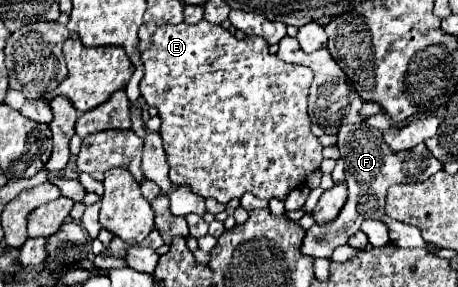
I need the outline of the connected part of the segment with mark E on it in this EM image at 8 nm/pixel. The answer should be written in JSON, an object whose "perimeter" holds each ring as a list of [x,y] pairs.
{"perimeter":[[[200,20],[194,26],[186,24],[186,22],[182,22],[182,24],[166,24],[166,26],[160,26],[160,30],[156,30],[156,34],[152,38],[152,46],[142,52],[142,62],[144,62],[144,78],[140,82],[140,92],[146,98],[148,106],[156,106],[158,108],[158,114],[162,118],[160,136],[162,136],[162,142],[164,142],[166,160],[168,160],[168,166],[170,166],[170,180],[172,180],[174,186],[188,184],[202,198],[216,198],[222,204],[226,204],[230,198],[240,198],[244,192],[250,192],[250,194],[254,194],[260,200],[270,200],[274,196],[284,200],[292,188],[302,186],[306,176],[320,168],[322,144],[310,132],[310,124],[312,122],[310,122],[308,110],[306,110],[308,88],[312,84],[312,70],[308,70],[306,66],[280,62],[274,54],[268,52],[268,44],[262,38],[246,36],[244,40],[238,40],[234,34],[230,34],[220,24],[210,24],[206,20]]]}

